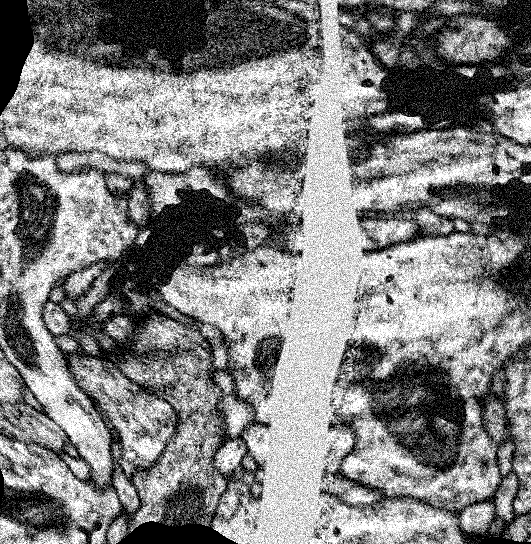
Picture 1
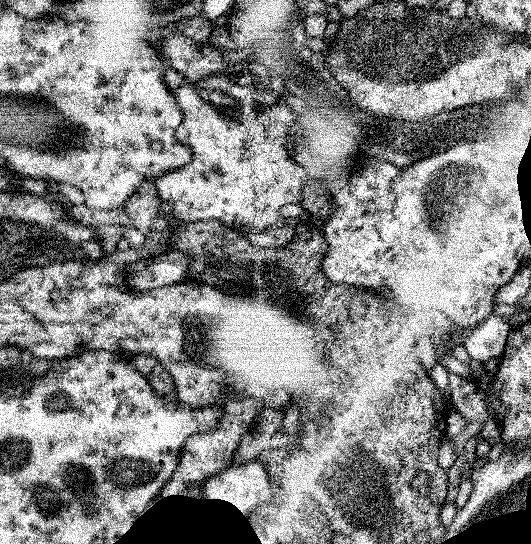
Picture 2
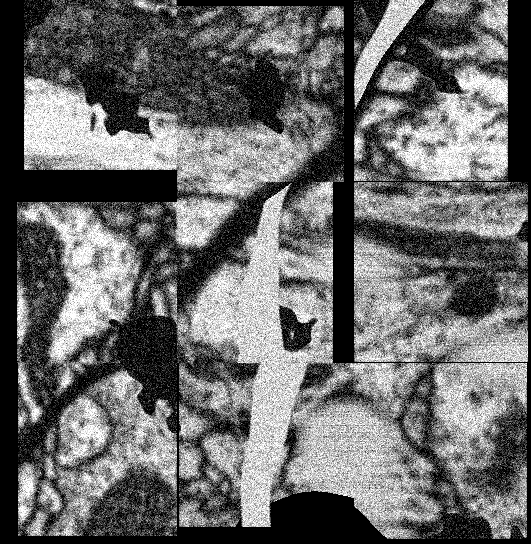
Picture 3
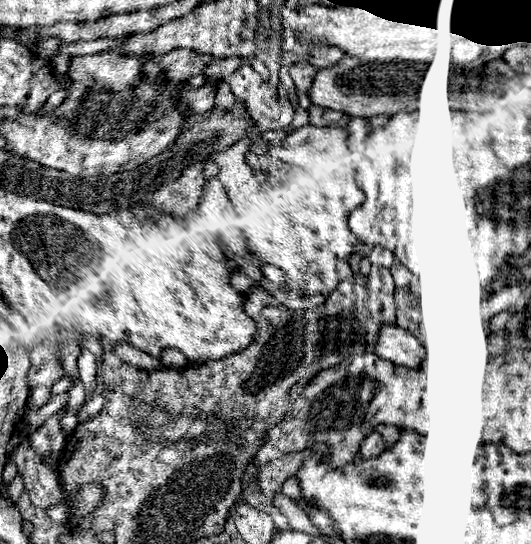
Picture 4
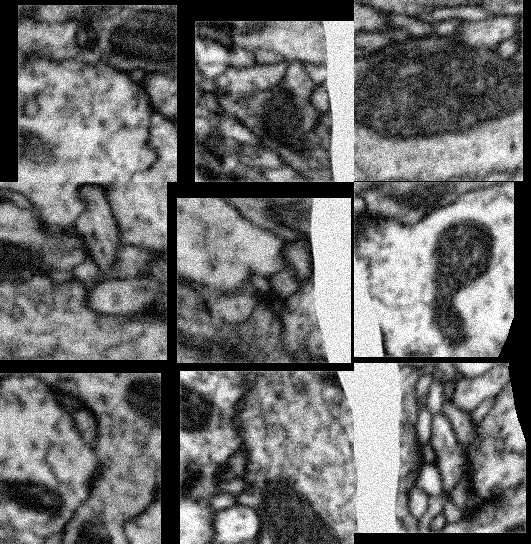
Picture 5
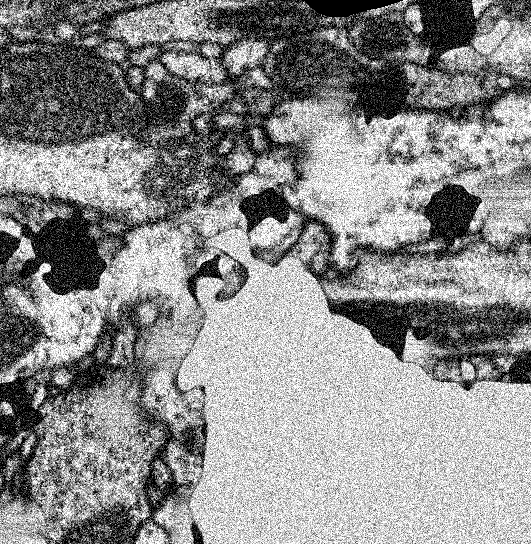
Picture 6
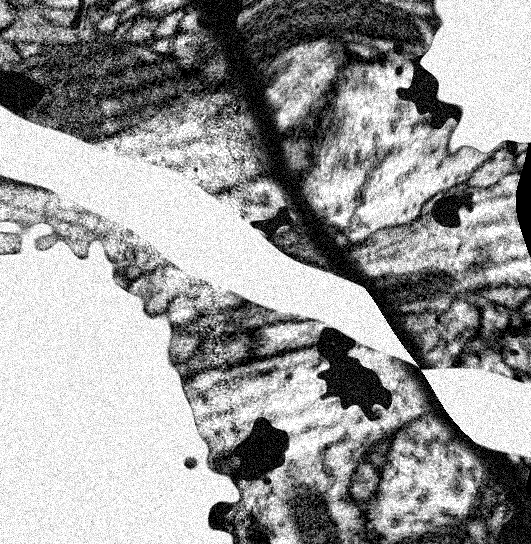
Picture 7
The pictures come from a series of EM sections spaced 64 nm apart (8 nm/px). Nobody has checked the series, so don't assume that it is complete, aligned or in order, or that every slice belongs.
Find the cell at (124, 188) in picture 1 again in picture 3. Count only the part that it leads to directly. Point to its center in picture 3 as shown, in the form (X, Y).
(122, 218)

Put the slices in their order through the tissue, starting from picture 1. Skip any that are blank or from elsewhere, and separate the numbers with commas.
1, 3, 7, 6, 5, 2, 4

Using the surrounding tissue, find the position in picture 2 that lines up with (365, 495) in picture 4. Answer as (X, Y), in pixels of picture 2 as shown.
(163, 419)

